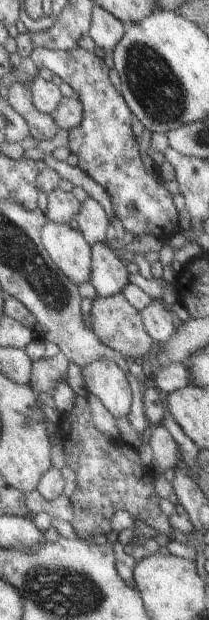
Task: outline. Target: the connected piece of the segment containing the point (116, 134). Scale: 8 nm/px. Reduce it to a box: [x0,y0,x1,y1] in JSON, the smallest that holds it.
[28,47,180,240]

